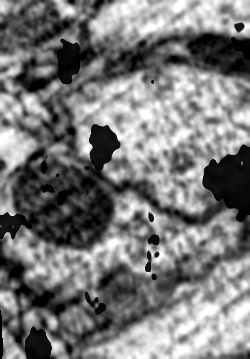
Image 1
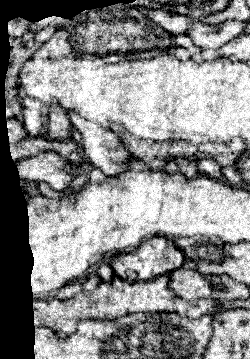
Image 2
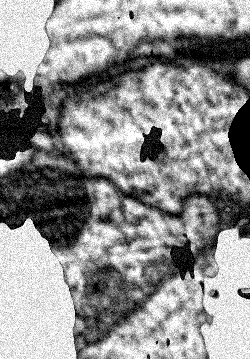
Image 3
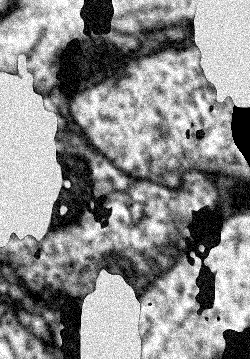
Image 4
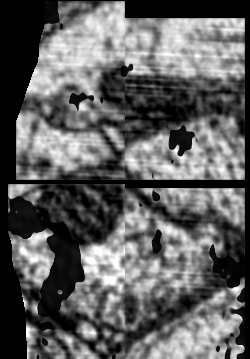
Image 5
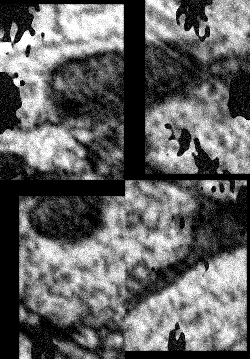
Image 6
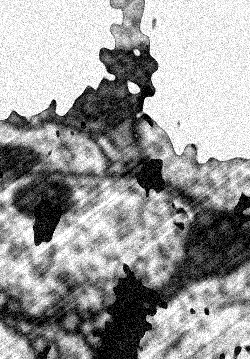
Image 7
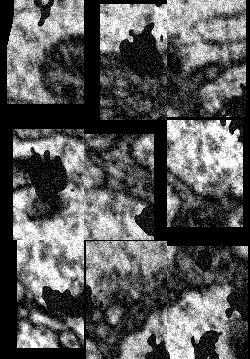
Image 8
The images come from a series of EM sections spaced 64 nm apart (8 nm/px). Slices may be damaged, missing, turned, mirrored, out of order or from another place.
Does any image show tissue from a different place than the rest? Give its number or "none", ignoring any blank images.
2

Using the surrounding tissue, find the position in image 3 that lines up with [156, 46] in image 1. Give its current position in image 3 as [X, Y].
[127, 44]

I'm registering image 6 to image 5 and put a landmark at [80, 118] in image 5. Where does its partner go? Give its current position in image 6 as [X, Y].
[38, 116]

